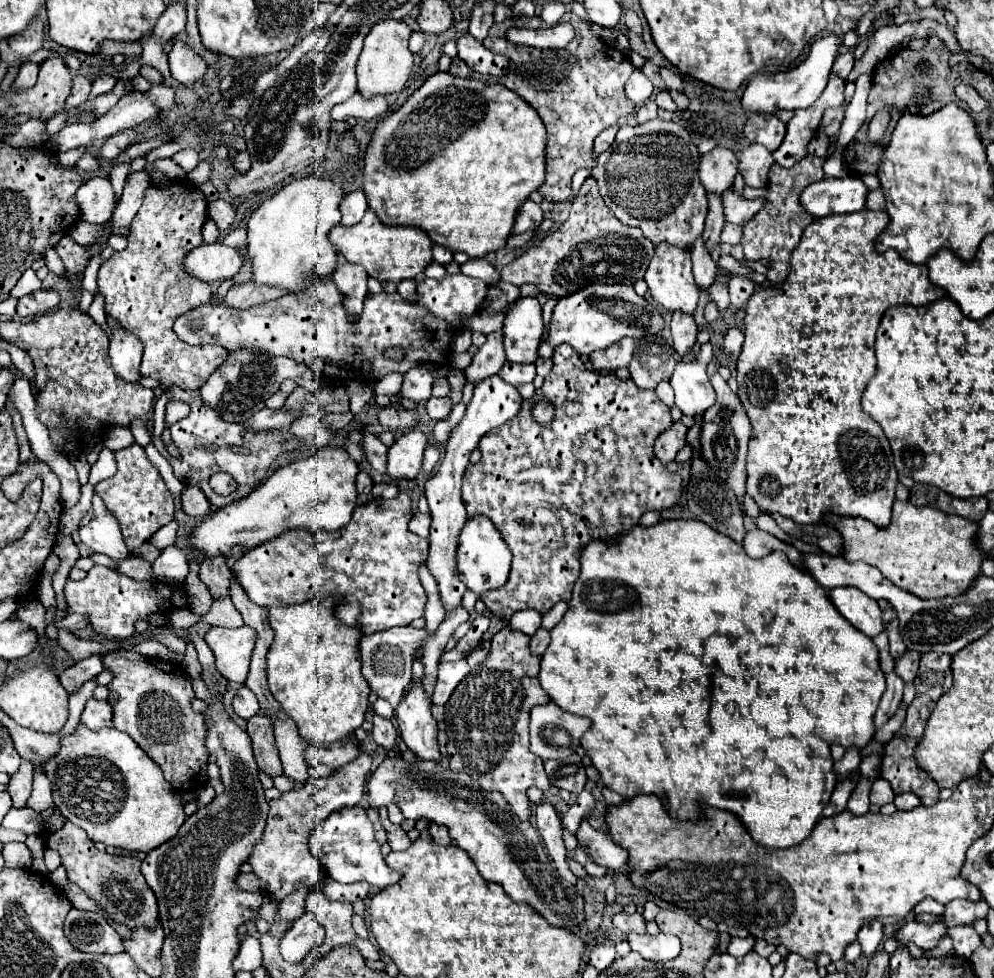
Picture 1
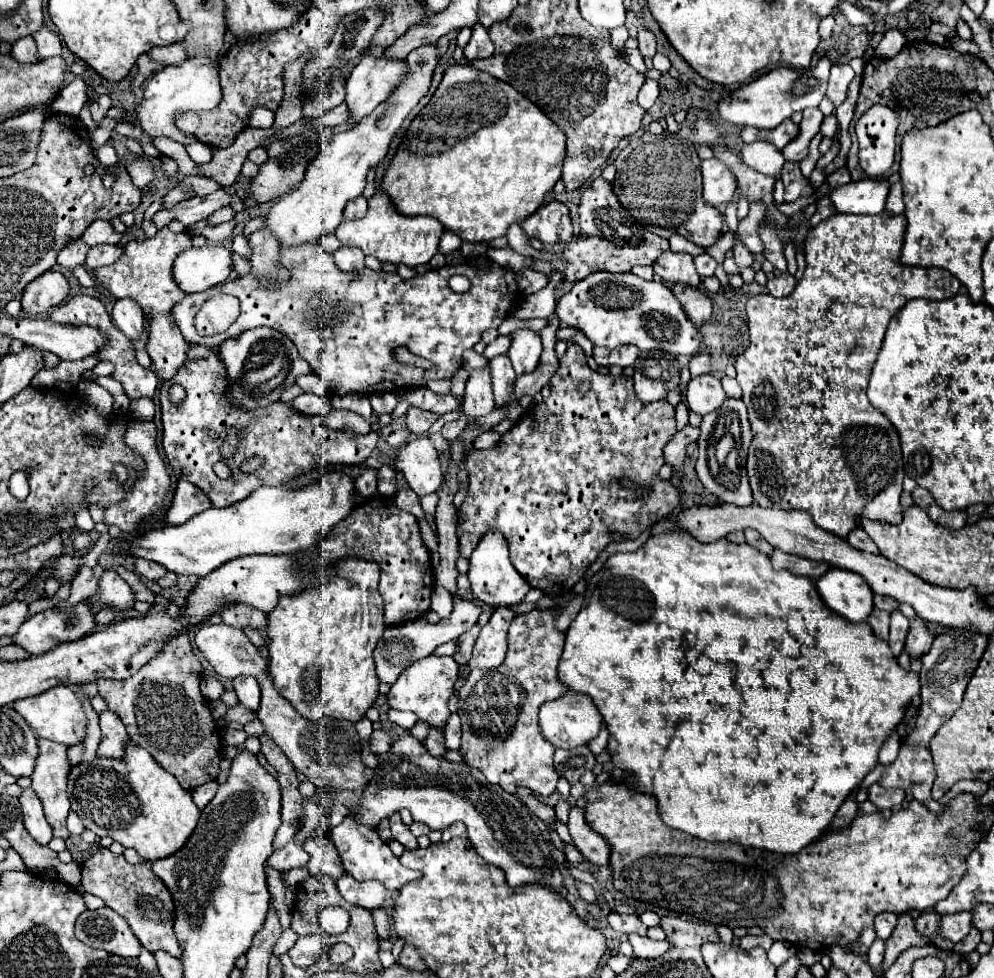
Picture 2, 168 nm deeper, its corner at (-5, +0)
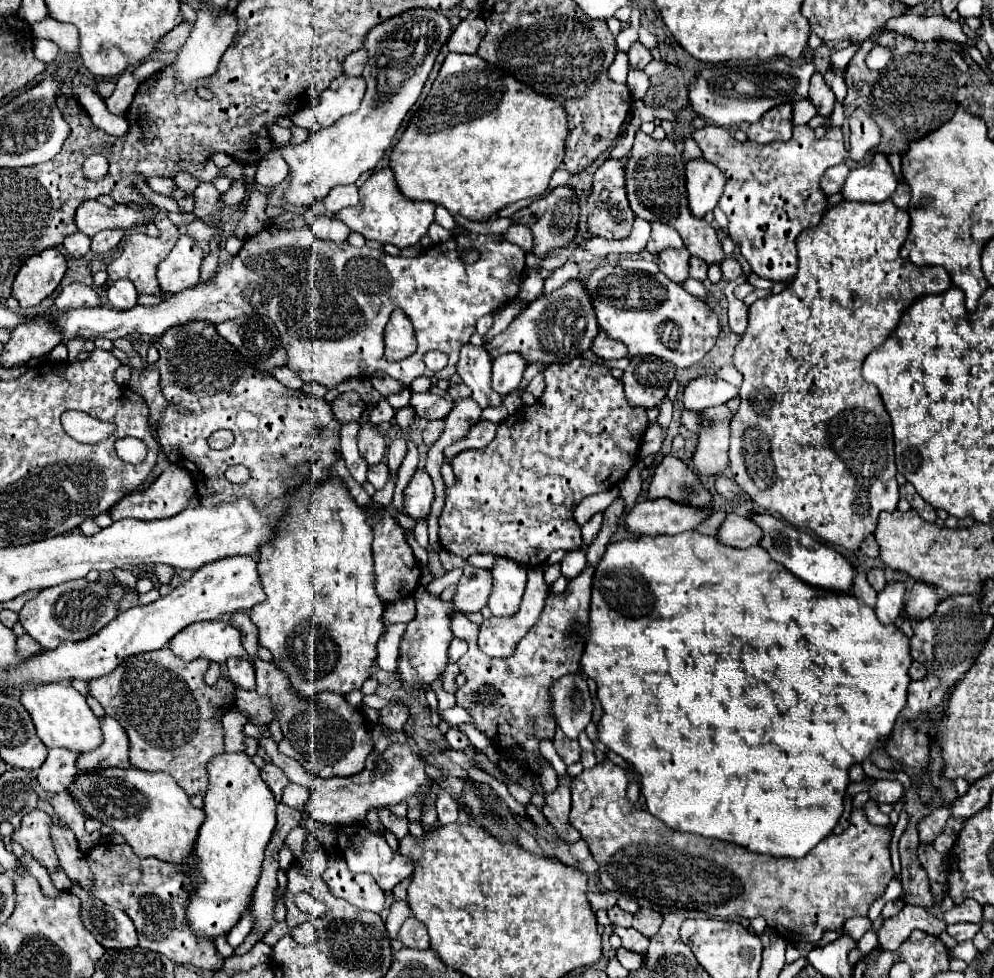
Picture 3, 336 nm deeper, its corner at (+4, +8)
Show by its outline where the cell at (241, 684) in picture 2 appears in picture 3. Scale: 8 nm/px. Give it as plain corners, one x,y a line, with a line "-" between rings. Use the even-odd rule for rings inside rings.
230,659
226,661
226,677
236,685
246,691
254,691
254,669
248,661
242,659

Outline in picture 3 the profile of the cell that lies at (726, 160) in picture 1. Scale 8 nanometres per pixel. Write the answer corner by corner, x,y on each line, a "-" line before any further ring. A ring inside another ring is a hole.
692,159
686,163
686,191
690,211
696,217
704,217
718,205
722,197
726,179
722,179
722,171
718,171
706,159

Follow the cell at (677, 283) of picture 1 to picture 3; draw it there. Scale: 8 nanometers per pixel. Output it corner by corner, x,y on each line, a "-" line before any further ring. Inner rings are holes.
652,223
652,235
646,245
646,251
656,257
666,249
684,249
682,237
678,235
678,231
674,231
674,227
666,223

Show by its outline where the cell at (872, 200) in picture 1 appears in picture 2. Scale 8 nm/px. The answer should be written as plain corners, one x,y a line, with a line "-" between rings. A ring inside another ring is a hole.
901,181
893,183
893,187
891,187
891,195
889,195
889,199
887,199
887,211
891,211
891,213
903,213
903,211
905,211

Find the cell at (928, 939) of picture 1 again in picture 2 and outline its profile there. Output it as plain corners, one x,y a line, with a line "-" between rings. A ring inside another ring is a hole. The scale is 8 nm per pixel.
963,911
963,913
953,913
953,915
943,915
941,919
941,931
945,939
951,939
953,943
959,943
973,927
971,923
971,913

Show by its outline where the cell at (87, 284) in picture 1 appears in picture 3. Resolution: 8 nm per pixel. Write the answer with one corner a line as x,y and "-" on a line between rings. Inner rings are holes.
84,201
76,209
76,225
78,231
82,231
88,237
94,237
102,229
134,229
140,223
144,223
144,209
142,207
128,207
128,205
116,205
116,207
104,207
98,201

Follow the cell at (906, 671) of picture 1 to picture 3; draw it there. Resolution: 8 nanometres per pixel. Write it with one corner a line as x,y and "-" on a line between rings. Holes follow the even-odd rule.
922,581
914,583
912,591
906,595
906,605
904,605
906,621
916,623
918,619
928,619
928,615
934,613
936,605
938,605
936,589

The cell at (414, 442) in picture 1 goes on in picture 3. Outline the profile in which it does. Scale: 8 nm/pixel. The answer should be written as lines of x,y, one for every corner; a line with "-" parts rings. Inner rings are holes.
416,469
412,479
404,489
404,509
412,519
428,517
430,505
434,501
434,485
424,469

